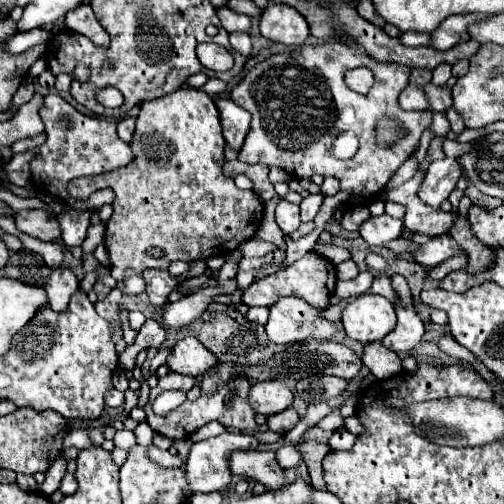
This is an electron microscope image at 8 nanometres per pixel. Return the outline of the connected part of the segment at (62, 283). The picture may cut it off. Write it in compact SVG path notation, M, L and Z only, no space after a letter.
M55 269L45 285L47 289L47 295L49 295L49 307L57 313L65 311L69 307L69 299L71 295L79 289L79 281L77 277L73 275L71 269Z

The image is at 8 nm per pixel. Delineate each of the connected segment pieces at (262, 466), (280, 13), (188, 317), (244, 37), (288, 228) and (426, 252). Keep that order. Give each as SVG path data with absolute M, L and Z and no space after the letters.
M233 451L229 455L229 471L241 477L247 475L271 491L285 487L283 471L275 461L273 451Z
M269 3L259 19L261 35L283 45L303 45L309 35L307 21L289 5Z
M217 285L217 287L205 287L205 289L199 289L197 293L191 293L185 299L179 299L177 303L171 303L163 313L165 323L169 327L175 327L175 329L189 325L193 319L201 317L201 313L209 307L213 297L223 295L223 293L225 293L225 289L220 285Z
M231 33L231 45L245 57L251 57L251 37L247 33Z
M283 199L277 205L277 209L275 209L275 219L277 219L281 231L285 235L291 235L293 231L297 231L299 223L301 223L299 221L299 205L293 205L293 203L289 203L289 201Z
M437 235L437 237L431 237L425 245L421 245L415 253L413 253L413 259L415 263L419 265L425 265L425 267L435 267L439 263L443 263L445 259L453 257L461 253L461 247L457 247L455 239L451 235Z

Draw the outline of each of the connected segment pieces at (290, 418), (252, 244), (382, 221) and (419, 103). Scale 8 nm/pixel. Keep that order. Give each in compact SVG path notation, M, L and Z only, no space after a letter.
M289 407L289 409L285 409L285 411L277 413L277 415L267 417L267 427L271 431L281 433L281 435L285 435L287 431L291 431L297 423L299 423L299 415L297 415L295 407Z
M249 239L241 245L241 251L243 251L243 257L263 257L271 251L275 251L277 245L275 243L265 243L265 241L259 241L259 239Z
M389 215L381 217L369 217L359 225L359 235L369 243L369 245L385 245L387 241L393 241L401 235L403 221L393 219Z
M407 85L407 87L401 91L399 103L401 103L401 107L407 109L407 111L429 109L429 99L427 99L423 87L417 87L417 85Z

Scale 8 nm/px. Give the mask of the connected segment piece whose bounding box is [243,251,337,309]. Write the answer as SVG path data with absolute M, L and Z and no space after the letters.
M309 251L299 261L295 261L293 265L289 265L285 269L281 269L279 273L269 275L269 277L265 277L265 279L249 285L243 291L243 303L247 307L271 307L281 297L301 297L309 305L315 305L317 309L327 309L329 307L329 297L333 295L335 281L337 281L337 277L335 277L335 265L329 263L325 257L319 257L317 253Z

